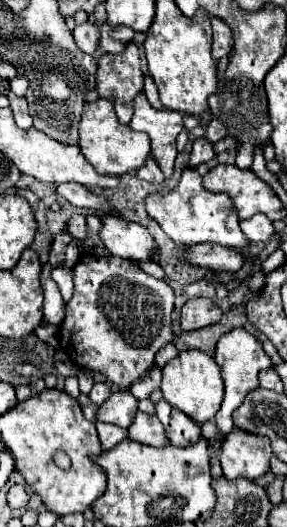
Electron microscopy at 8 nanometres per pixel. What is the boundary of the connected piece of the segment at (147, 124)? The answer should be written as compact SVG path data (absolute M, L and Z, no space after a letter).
M138 95L130 127L134 131L148 133L152 141L152 157L164 177L170 179L176 159L176 137L184 129L182 115L178 111L156 111L150 107L146 95Z

